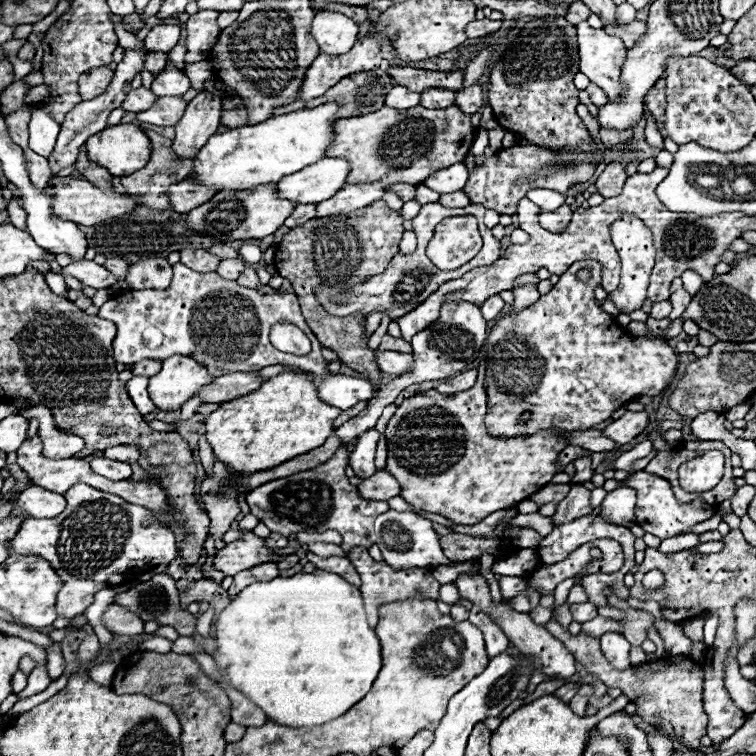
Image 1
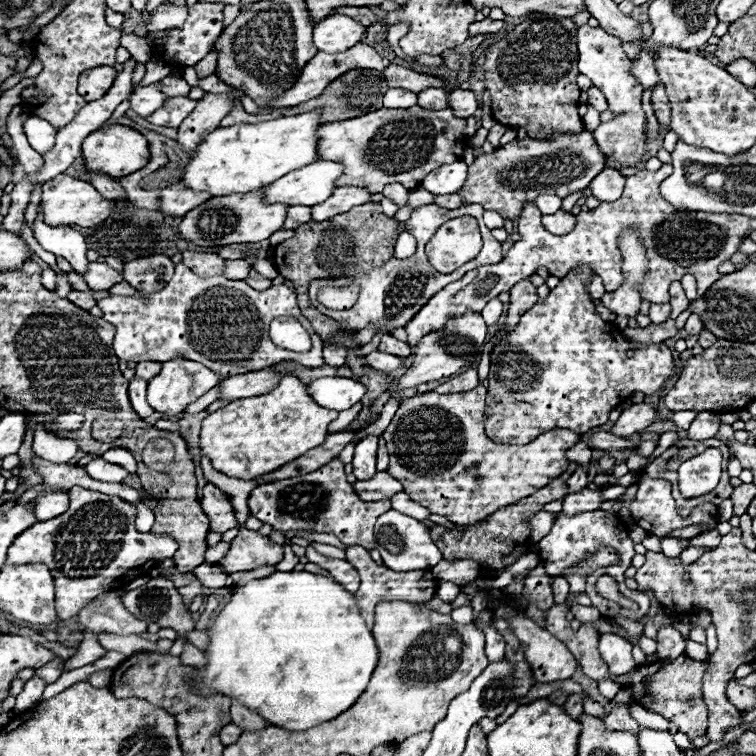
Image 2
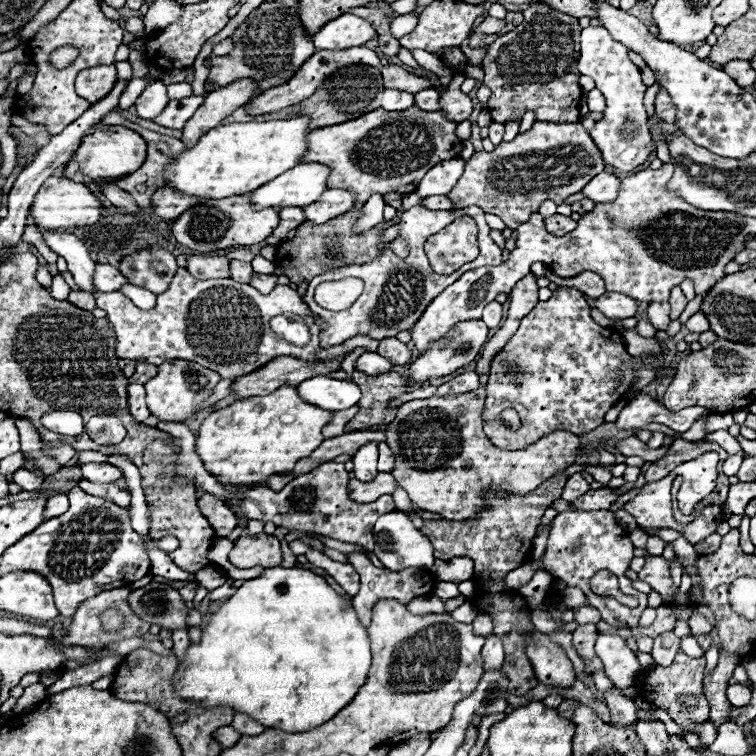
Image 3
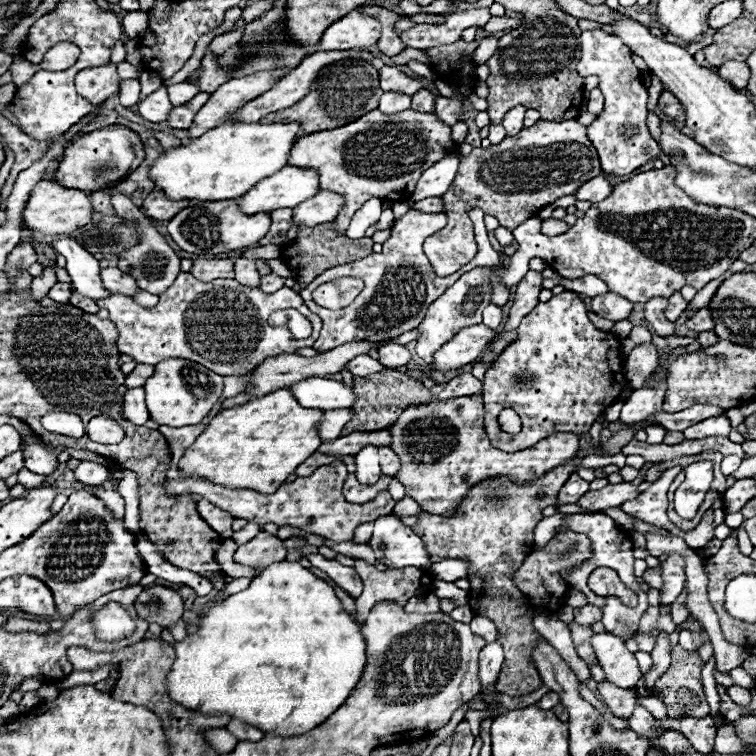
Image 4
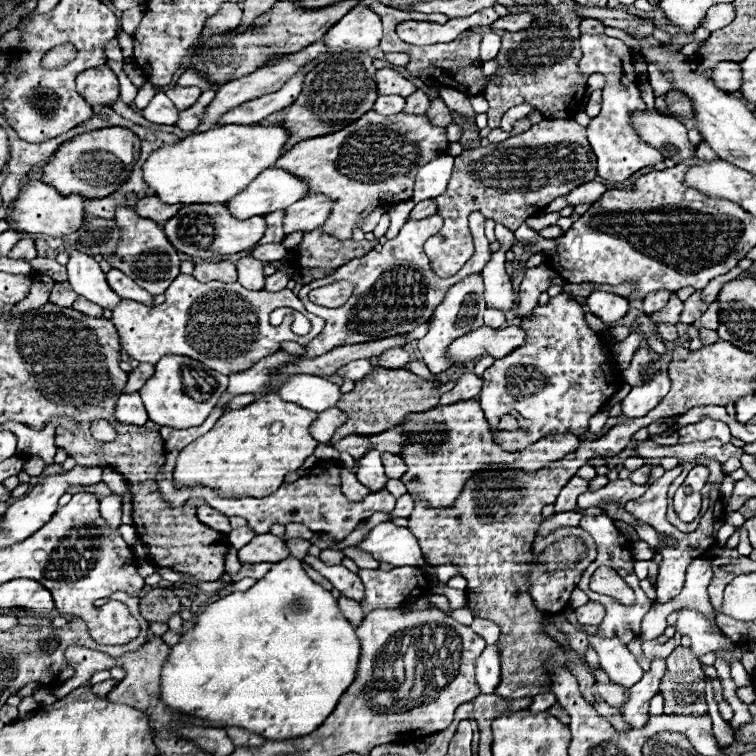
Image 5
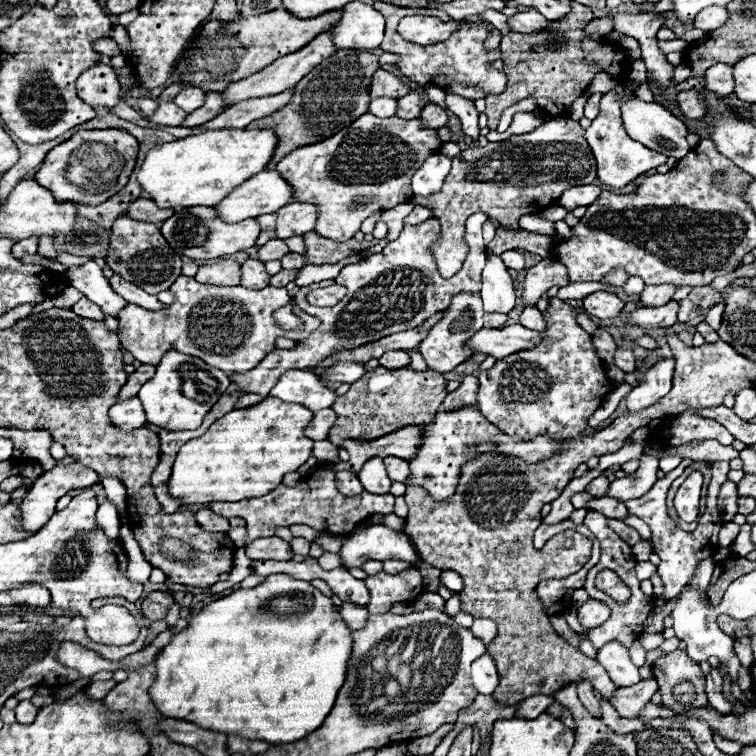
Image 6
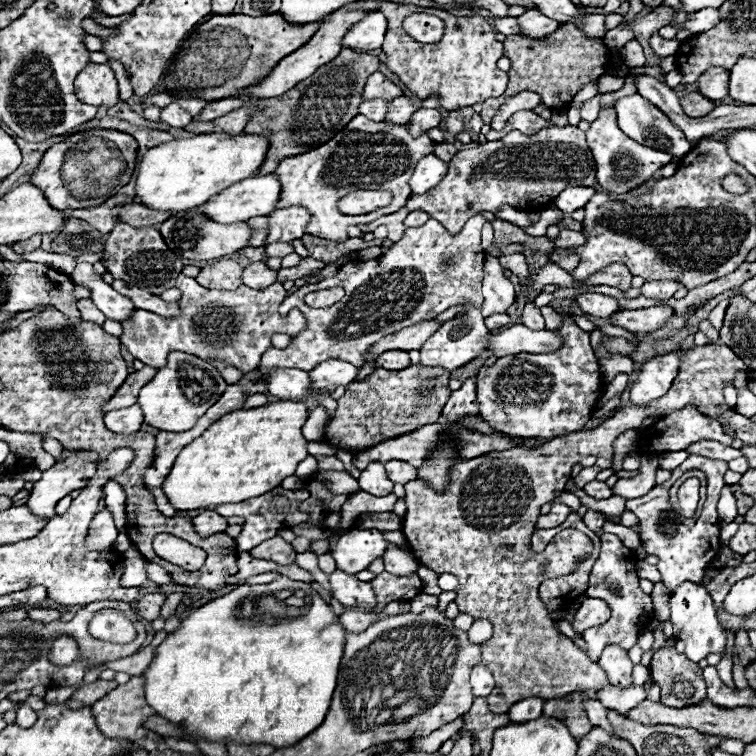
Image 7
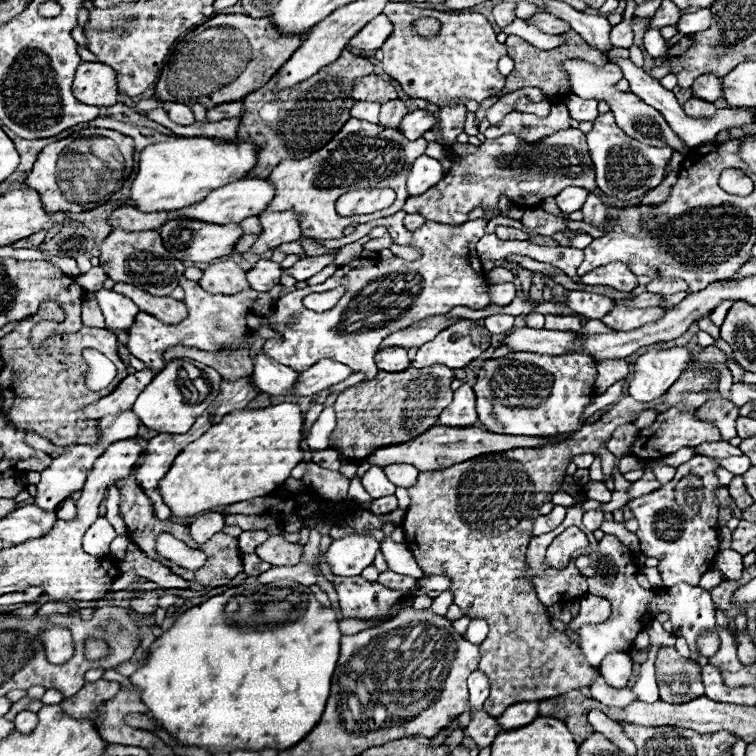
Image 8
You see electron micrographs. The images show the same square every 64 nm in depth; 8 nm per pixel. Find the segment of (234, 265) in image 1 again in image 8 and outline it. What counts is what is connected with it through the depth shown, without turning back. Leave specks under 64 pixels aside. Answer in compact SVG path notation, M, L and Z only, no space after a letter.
M258 260L256 266L250 272L246 272L246 278L248 278L252 290L270 292L278 284L280 274L282 274L282 266L278 262Z

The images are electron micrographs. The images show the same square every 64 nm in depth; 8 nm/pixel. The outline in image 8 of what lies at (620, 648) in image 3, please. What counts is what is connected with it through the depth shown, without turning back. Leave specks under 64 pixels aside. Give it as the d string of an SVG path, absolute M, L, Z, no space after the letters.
M612 652L604 658L600 664L600 674L602 678L612 686L612 688L626 688L628 678L632 674L632 660L626 652Z

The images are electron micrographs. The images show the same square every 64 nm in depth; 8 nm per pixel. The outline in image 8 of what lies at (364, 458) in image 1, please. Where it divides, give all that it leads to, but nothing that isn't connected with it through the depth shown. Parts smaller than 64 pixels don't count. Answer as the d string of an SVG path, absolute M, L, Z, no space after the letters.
M372 466L364 476L362 476L362 486L366 488L366 492L372 498L382 498L384 494L394 494L396 486L392 486L392 482L388 482L386 474L382 472L380 466Z

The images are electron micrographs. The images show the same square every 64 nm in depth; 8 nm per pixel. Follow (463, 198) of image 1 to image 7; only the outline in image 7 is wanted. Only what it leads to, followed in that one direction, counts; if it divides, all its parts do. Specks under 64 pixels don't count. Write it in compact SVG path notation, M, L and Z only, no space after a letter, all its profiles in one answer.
M414 210L414 212L410 212L410 214L406 216L406 220L404 220L404 226L406 226L406 228L422 226L426 220L428 220L428 214L424 214L424 212L420 212L420 210Z

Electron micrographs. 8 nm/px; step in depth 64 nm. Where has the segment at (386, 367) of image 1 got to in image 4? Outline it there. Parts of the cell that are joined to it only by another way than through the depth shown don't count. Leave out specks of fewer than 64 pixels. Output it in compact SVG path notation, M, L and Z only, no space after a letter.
M362 354L362 356L356 356L352 362L348 362L348 364L346 364L346 370L348 370L352 376L370 376L370 374L374 374L374 372L382 372L384 366L382 366L378 360L370 358L368 354Z

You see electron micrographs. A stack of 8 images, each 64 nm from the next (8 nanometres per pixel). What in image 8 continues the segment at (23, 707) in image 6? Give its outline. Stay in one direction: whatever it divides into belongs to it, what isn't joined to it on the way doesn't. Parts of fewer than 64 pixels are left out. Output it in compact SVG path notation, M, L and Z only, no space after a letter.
M22 710L22 712L16 716L14 724L16 724L16 730L18 730L20 734L30 734L30 732L36 728L36 724L38 724L38 716L36 716L36 712Z

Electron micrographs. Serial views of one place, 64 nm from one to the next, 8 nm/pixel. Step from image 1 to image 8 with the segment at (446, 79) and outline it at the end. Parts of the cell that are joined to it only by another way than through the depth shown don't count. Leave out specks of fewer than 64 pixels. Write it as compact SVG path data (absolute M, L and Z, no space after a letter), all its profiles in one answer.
M370 74L370 76L364 76L360 78L352 92L350 92L350 98L356 100L356 102L378 102L378 104L384 104L388 100L396 100L398 94L394 90L394 86L390 82L384 82L380 76L376 74Z

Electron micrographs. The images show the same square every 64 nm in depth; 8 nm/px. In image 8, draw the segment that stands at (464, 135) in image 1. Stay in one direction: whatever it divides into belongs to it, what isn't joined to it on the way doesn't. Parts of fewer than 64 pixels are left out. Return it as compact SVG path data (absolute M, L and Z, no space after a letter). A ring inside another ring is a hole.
M350 118L340 134L328 146L318 150L316 154L302 160L284 160L280 162L268 180L274 186L274 198L266 206L268 212L296 212L302 236L306 238L342 238L342 230L350 224L364 224L376 218L392 216L400 210L400 206L408 198L406 190L406 170L412 162L422 156L426 150L426 140L418 138L416 142L408 142L396 128L372 126L368 122L360 122ZM356 188L392 188L396 192L396 200L390 208L364 214L364 216L348 216L342 218L334 210L334 202L338 196L356 190Z

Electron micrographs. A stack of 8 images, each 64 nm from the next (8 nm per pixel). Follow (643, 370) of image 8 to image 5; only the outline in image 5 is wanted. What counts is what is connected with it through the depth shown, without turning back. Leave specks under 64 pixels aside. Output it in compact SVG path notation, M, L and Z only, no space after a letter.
M668 368L658 370L646 384L634 386L630 394L622 400L622 412L626 418L640 418L648 414L654 406L660 404L660 400L668 394L670 390L670 376Z

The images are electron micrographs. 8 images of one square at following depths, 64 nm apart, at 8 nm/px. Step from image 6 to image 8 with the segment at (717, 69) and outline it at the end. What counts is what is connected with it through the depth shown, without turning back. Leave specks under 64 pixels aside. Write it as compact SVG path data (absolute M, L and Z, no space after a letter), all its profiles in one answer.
M712 74L696 78L696 82L692 84L692 96L702 98L706 102L716 102L722 96L722 80Z

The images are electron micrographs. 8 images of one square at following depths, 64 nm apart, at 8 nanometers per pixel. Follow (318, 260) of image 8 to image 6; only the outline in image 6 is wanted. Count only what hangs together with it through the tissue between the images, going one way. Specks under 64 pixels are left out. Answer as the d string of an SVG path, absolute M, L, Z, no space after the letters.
M280 270L276 276L272 276L272 282L270 282L270 286L276 286L276 288L282 288L282 286L286 286L288 282L292 282L294 278L296 278L296 274L298 274L300 270Z

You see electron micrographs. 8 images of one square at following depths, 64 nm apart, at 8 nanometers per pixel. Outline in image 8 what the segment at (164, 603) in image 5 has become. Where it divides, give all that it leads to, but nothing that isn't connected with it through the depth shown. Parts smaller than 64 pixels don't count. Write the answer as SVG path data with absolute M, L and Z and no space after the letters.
M142 592L140 598L130 598L130 610L144 614L144 616L152 616L154 610L158 608L158 594L156 592Z

